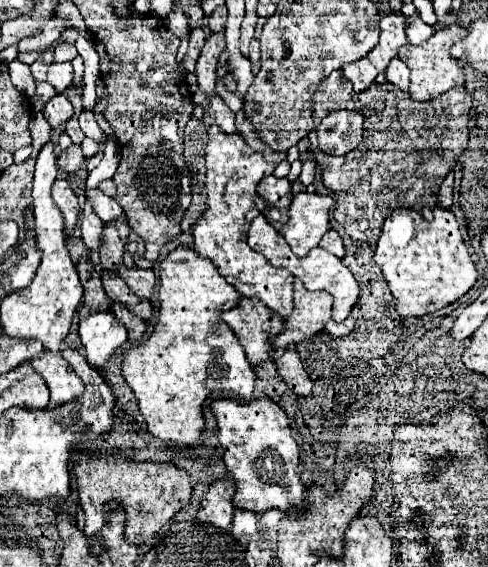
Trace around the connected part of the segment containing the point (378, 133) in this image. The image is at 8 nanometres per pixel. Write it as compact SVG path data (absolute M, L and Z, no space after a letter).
M333 70L315 90L313 94L313 124L317 126L321 118L325 118L329 112L339 110L339 106L347 106L347 110L359 112L365 118L363 124L363 142L349 154L345 156L331 156L319 150L317 144L317 134L315 130L309 132L311 140L311 150L315 154L317 164L323 170L323 184L333 192L335 196L335 208L333 216L339 224L343 224L345 234L351 236L353 240L361 240L369 246L375 246L385 218L397 210L397 208L411 208L423 214L423 218L431 220L431 210L437 206L437 196L439 196L439 186L443 178L455 168L455 162L459 154L467 148L467 122L469 122L469 110L471 110L471 94L467 88L451 88L443 92L439 98L431 102L415 102L411 96L403 90L399 90L395 84L385 82L377 84L373 82L367 90L363 92L353 92L351 82L343 78L339 70Z

